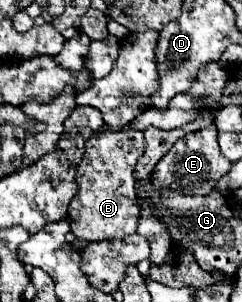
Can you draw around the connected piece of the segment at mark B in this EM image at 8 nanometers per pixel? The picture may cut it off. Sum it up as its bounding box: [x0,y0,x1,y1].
[68,131,146,241]

